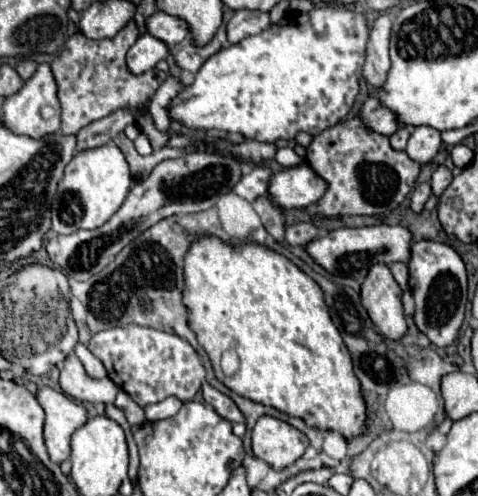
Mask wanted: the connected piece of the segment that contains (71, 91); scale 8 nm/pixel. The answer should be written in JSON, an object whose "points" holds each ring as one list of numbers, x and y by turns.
{"points":[[130,20,114,38,104,38,104,40,88,40,82,34,72,34,60,54,52,62,52,74,58,84,58,100,62,106,62,132,64,134,76,134,80,128,86,124,100,120,120,108,140,108,136,114,136,124,138,128,148,136,152,148,162,148,168,138,172,136,170,132,160,132,152,124,152,116,146,108,148,102,136,104,136,96,144,94,146,98,156,92,156,88,166,80,166,74,152,68,146,74,132,74,126,66,126,52,130,44,134,44,138,38,138,28,136,22]]}

